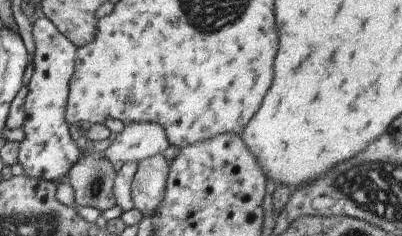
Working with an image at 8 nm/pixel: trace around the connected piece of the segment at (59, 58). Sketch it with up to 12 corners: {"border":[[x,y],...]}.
{"border":[[35,17],[17,162],[54,181],[76,164],[65,110],[77,48]]}

